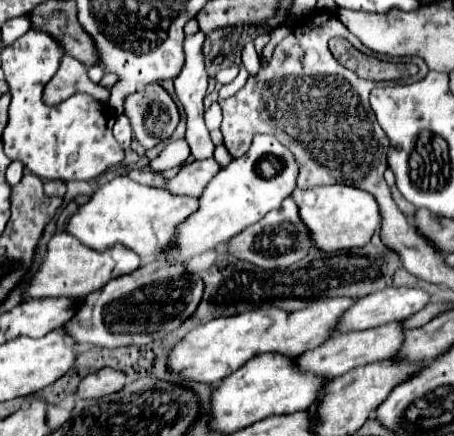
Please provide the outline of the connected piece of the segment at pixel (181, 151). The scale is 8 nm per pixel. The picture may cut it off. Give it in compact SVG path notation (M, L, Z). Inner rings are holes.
M179 139L179 141L169 143L149 165L153 171L167 171L167 169L177 167L181 161L185 161L189 157L189 153L191 151L187 147L187 141Z

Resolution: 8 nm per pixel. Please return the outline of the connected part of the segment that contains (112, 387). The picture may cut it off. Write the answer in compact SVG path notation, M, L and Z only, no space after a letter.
M101 369L97 373L89 373L79 389L77 389L77 395L81 399L97 399L97 397L103 397L103 395L111 395L119 389L123 389L127 383L127 375L119 369Z

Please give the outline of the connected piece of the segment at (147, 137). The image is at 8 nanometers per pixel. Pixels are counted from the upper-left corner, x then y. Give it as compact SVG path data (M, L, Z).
M159 83L147 85L147 97L143 93L125 97L123 107L137 141L145 149L167 141L181 119L175 101Z

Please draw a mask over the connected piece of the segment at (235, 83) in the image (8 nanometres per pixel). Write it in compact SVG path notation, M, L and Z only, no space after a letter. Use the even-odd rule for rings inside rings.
M241 67L241 71L239 71L239 75L231 81L231 83L227 83L227 85L223 85L221 89L219 89L219 97L221 99L227 99L227 97L233 97L243 85L245 85L245 81L247 81L247 77L249 77L249 71L245 69L245 67Z

